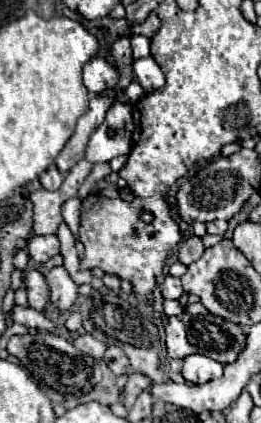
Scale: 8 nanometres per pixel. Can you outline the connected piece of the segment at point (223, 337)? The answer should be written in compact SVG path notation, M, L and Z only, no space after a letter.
M179 315L169 317L167 325L167 353L171 359L185 359L187 355L201 353L207 355L219 363L231 363L237 359L239 351L245 347L245 333L239 329L239 325L225 321L217 315Z

